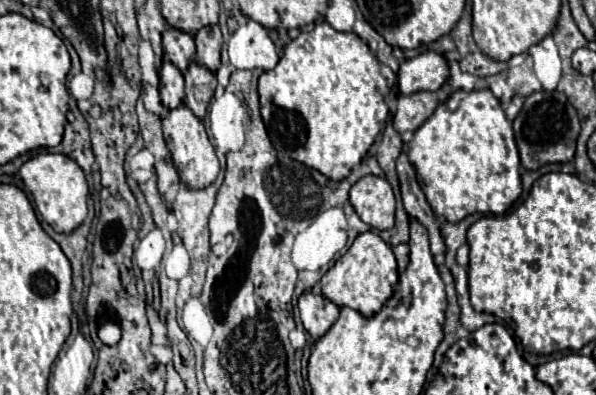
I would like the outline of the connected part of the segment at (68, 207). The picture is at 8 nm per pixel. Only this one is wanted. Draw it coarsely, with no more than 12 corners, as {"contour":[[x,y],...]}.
{"contour":[[38,153],[20,167],[42,219],[72,233],[88,183],[70,157]]}

